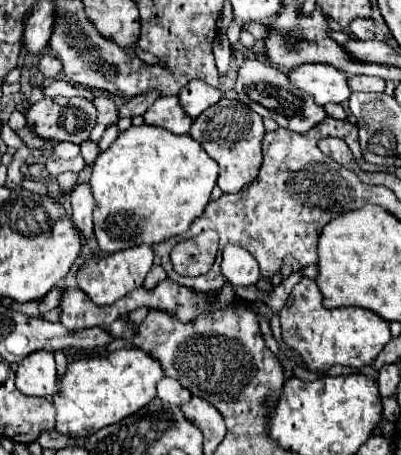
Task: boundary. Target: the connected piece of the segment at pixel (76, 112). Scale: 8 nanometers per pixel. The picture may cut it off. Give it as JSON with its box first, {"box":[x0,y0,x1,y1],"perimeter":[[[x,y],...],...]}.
{"box":[26,96,96,144],"perimeter":[[[64,96],[42,98],[40,102],[32,104],[26,110],[26,120],[28,120],[28,128],[42,138],[56,140],[56,142],[68,140],[80,144],[90,138],[90,132],[96,126],[96,106],[86,98],[64,98]]]}

